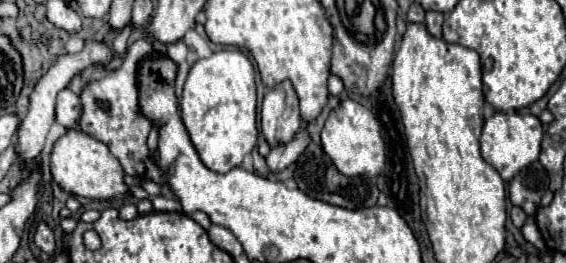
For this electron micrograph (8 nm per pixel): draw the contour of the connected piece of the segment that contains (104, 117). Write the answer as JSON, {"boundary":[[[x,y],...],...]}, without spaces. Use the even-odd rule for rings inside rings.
{"boundary":[[[146,38],[136,40],[128,48],[124,64],[116,72],[110,72],[100,80],[92,80],[82,88],[82,92],[80,92],[80,102],[82,102],[80,128],[86,134],[94,136],[96,140],[104,142],[124,168],[136,166],[136,164],[142,162],[142,158],[146,158],[144,176],[148,176],[150,180],[154,180],[158,184],[164,184],[164,176],[162,176],[160,168],[156,166],[156,154],[150,154],[148,146],[146,146],[146,138],[152,130],[152,124],[150,124],[150,120],[146,120],[138,112],[138,86],[136,86],[136,80],[134,80],[134,68],[138,66],[138,60],[144,54],[148,54],[150,50],[152,50],[152,44]],[[98,102],[106,102],[108,108],[100,108]]]}

